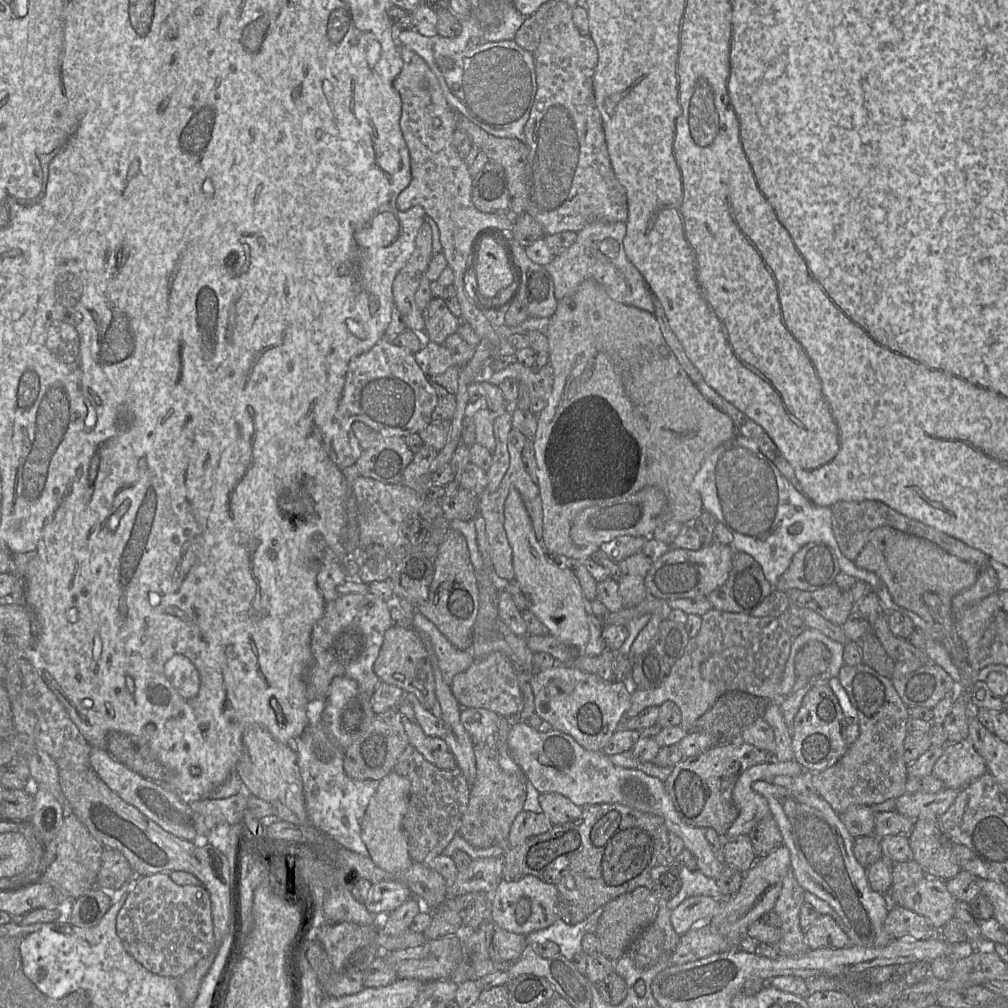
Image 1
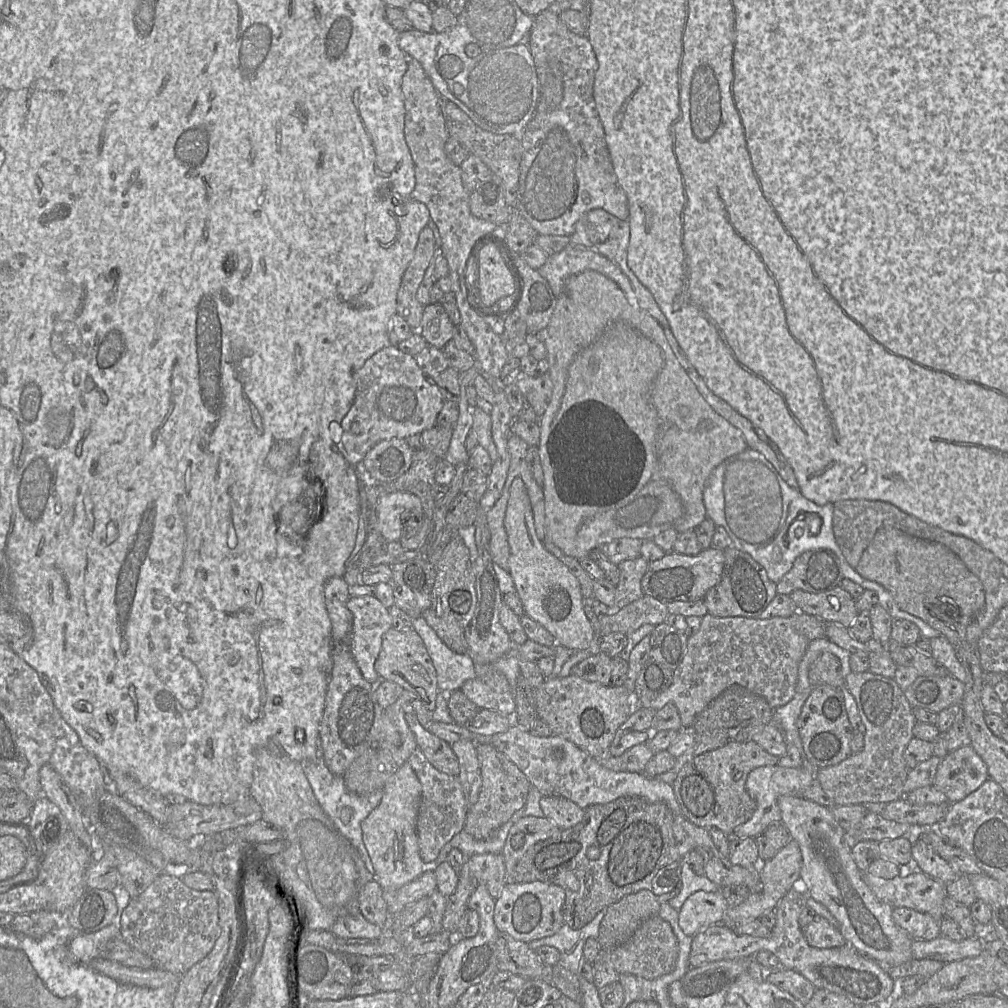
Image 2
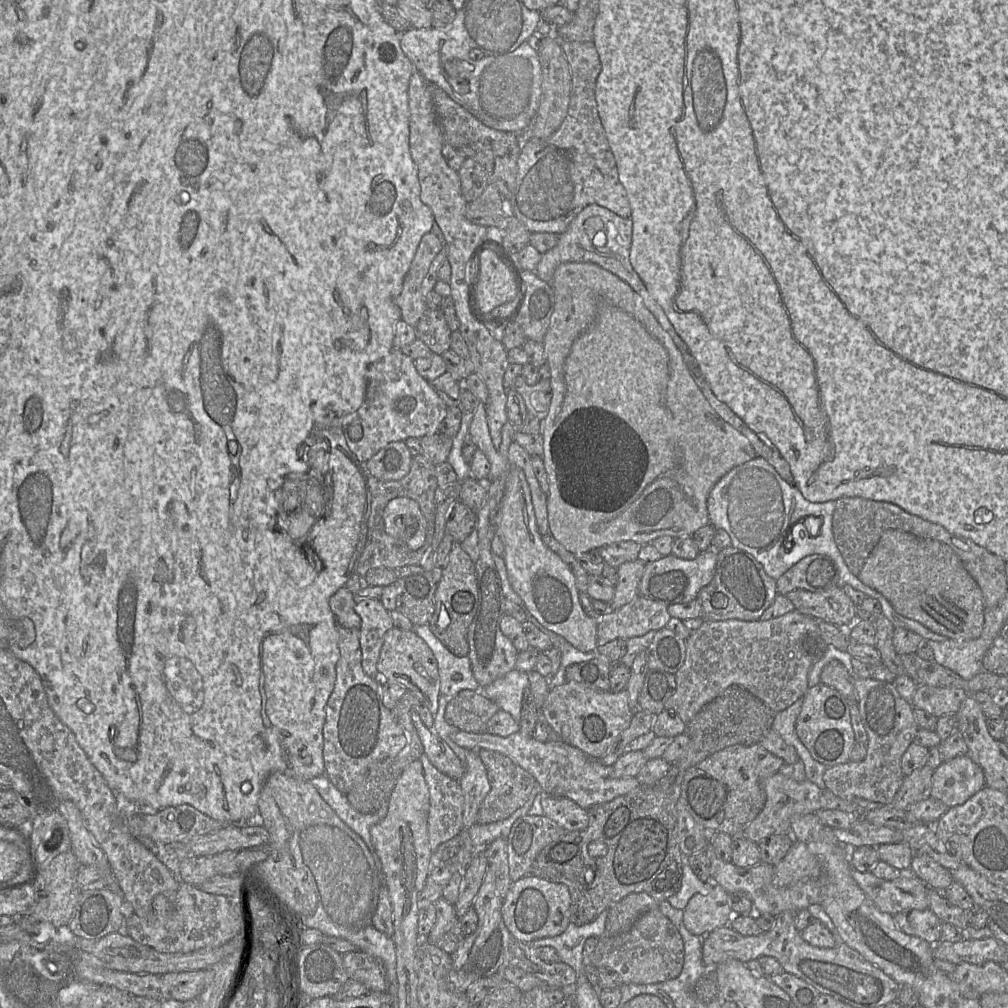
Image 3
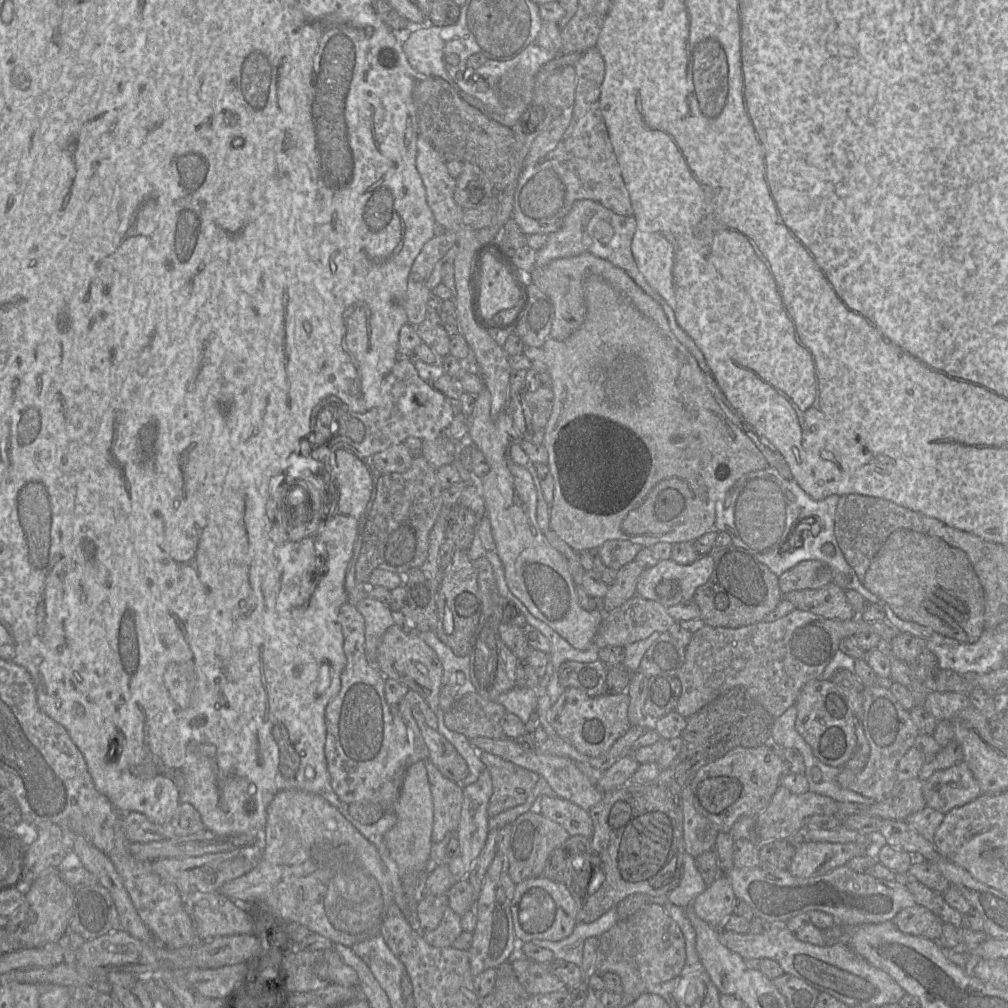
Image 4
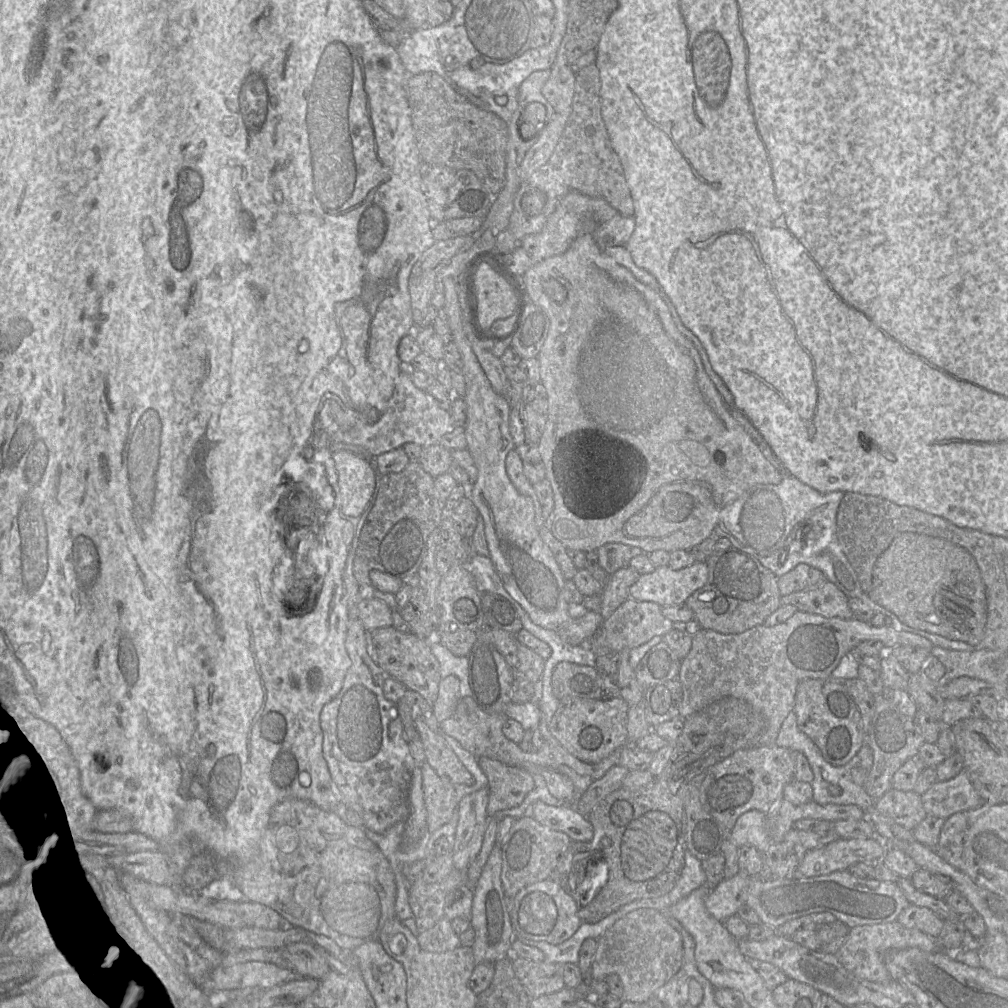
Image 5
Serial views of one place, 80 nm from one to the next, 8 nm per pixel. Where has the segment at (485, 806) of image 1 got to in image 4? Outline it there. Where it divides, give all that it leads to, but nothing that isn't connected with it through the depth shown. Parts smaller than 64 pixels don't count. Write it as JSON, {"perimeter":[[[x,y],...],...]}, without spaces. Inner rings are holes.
{"perimeter":[[[479,751],[479,756],[491,775],[493,785],[487,808],[489,817],[523,804],[540,775],[490,752]]]}

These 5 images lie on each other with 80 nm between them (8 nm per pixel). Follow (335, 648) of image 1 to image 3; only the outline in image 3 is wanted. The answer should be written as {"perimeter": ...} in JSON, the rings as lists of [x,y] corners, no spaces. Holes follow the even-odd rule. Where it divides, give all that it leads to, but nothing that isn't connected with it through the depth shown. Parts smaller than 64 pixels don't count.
{"perimeter":[[[357,599],[354,610],[361,618],[359,641],[363,671],[368,676],[380,681],[377,662],[384,636],[394,627],[392,618],[381,601],[377,599]]]}

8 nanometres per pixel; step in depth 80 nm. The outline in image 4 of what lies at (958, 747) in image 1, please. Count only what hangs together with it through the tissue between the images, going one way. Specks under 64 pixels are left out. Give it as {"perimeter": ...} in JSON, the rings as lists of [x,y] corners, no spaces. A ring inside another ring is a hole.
{"perimeter":[[[964,761],[935,771],[924,784],[927,806],[943,814],[972,802],[981,794],[978,782]]]}

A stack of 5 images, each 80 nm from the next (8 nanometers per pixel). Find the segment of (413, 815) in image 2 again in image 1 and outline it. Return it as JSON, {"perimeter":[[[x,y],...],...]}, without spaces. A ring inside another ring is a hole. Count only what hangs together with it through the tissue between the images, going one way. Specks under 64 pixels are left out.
{"perimeter":[[[391,772],[379,781],[375,793],[370,799],[362,821],[361,837],[370,858],[381,869],[394,873],[408,869],[414,862],[409,855],[407,837],[403,831],[403,818],[407,811],[410,794],[410,781]]]}

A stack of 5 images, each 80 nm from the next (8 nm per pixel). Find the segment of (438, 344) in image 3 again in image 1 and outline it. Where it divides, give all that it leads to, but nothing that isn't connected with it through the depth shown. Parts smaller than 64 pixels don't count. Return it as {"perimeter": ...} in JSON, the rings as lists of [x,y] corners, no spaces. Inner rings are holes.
{"perimeter":[[[432,298],[422,315],[424,331],[432,342],[443,344],[449,335],[457,331],[459,318],[451,313],[443,298]]]}

